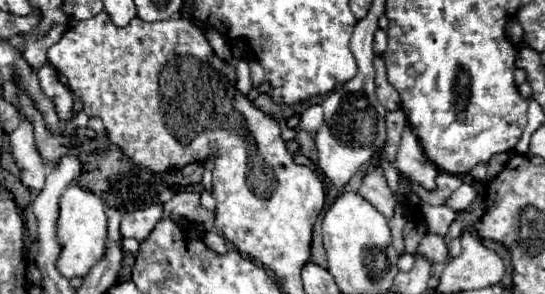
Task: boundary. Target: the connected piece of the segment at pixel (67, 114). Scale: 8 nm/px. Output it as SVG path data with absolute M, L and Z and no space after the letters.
M45 64L37 70L37 78L39 78L39 84L41 84L43 92L55 102L59 118L63 122L67 122L73 116L73 96L69 92L69 88L59 80L57 70L53 66Z

